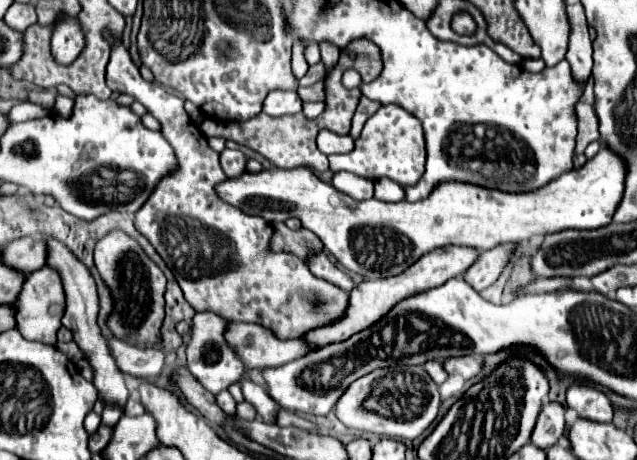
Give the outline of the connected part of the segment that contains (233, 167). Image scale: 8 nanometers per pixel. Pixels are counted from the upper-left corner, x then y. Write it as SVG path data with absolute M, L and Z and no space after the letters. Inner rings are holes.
M224 150L220 154L220 158L224 158L222 168L224 168L228 178L238 178L238 176L242 176L246 172L248 158L240 150Z

